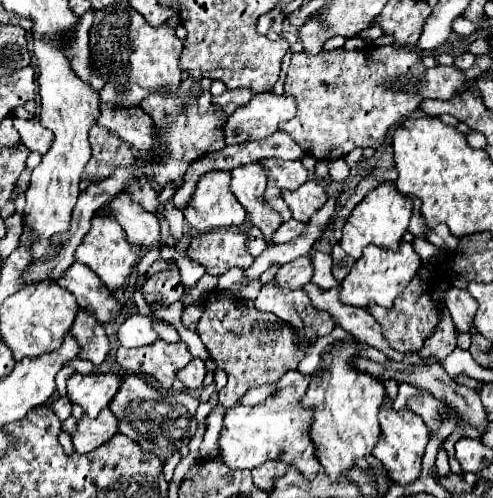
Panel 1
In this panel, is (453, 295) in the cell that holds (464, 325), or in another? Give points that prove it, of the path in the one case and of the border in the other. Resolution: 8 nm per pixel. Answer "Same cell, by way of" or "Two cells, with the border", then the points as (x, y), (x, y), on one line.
Same cell, by way of (456, 310)

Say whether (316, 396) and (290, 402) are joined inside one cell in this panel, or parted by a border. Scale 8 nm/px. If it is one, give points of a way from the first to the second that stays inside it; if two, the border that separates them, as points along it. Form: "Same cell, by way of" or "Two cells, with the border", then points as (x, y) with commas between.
Two cells, with the border (312, 375), (306, 395), (302, 398), (301, 407), (313, 412), (311, 422), (309, 423), (309, 437), (314, 447), (316, 460), (320, 463), (321, 469)

